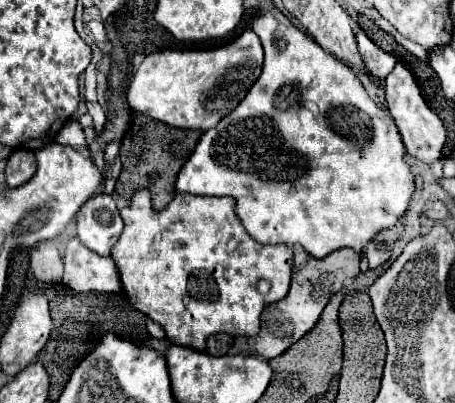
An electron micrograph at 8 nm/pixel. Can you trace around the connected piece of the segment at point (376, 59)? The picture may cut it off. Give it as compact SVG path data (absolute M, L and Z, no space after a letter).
M363 31L357 33L357 45L359 45L359 53L367 65L367 71L371 71L377 77L387 77L389 71L395 67L397 59L389 53L385 53L383 49L379 49Z

